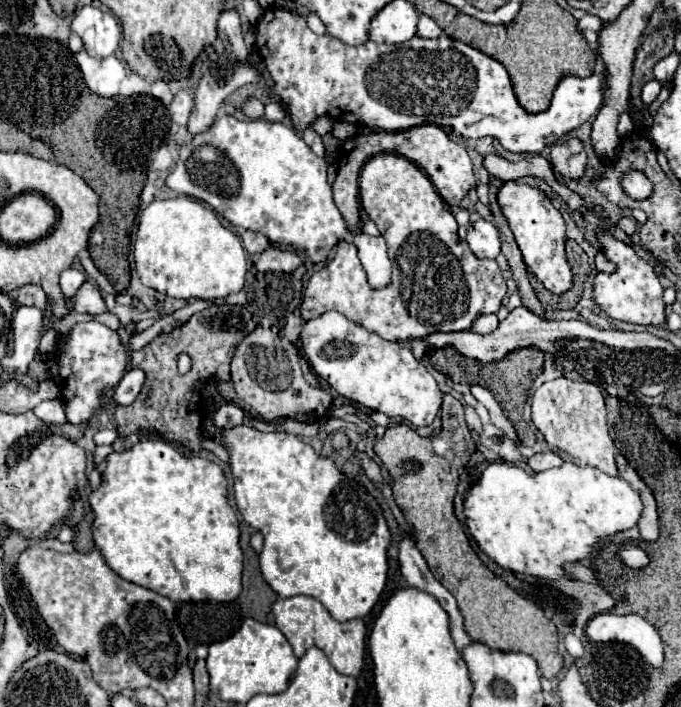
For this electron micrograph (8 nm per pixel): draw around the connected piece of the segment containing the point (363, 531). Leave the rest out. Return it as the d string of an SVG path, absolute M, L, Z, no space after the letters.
M240 425L214 437L230 453L234 475L234 499L246 523L264 535L260 569L266 583L280 597L310 595L318 599L336 621L364 619L380 599L388 579L390 529L378 503L356 483L346 479L330 459L322 459L314 449L290 433L260 433Z

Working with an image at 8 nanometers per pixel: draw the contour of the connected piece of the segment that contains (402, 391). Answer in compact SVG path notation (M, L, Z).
M338 311L322 313L322 317L306 321L300 341L302 351L306 349L304 357L308 357L314 373L336 393L372 411L386 413L388 417L402 417L416 427L432 425L442 403L442 391L406 345L386 341L380 335L354 325L354 321Z

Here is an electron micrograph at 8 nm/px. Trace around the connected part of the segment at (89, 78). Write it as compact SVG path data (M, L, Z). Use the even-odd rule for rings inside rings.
M84 49L76 53L76 61L92 93L104 97L118 95L120 81L126 75L122 61L118 61L114 55L106 59L94 59Z

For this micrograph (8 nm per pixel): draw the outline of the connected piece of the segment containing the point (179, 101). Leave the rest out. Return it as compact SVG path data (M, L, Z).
M180 91L180 93L174 97L174 101L170 103L170 107L168 107L168 111L170 111L170 115L172 115L172 121L178 123L178 125L186 125L192 107L194 107L192 95L188 95L186 91Z

